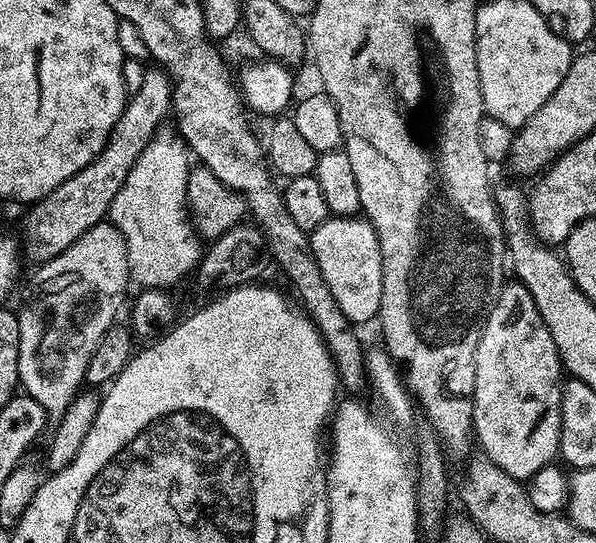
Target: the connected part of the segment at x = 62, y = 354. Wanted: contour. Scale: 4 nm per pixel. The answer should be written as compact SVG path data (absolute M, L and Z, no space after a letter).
M101 223L99 225L95 225L94 227L90 227L89 229L87 229L87 231L85 231L83 235L80 236L76 242L74 242L73 245L71 245L70 247L66 247L66 251L62 251L54 259L50 259L49 261L43 262L43 264L41 264L37 269L40 270L38 270L37 273L33 275L32 282L30 282L28 285L28 294L26 294L24 297L24 306L22 306L21 309L18 309L18 316L20 318L20 350L18 351L18 371L22 375L28 375L28 373L32 373L32 377L25 376L23 378L22 381L23 392L27 394L27 396L33 397L33 399L35 399L38 403L42 403L42 407L44 408L45 414L47 414L49 418L59 419L61 415L63 415L64 412L66 411L66 407L70 407L70 403L72 402L72 400L74 400L77 393L81 392L82 382L84 381L84 372L87 369L87 364L90 363L90 359L94 355L95 349L99 345L99 341L102 340L102 338L104 337L104 333L107 332L107 330L114 325L114 319L112 319L112 316L115 315L116 309L114 306L112 306L112 304L114 304L115 301L118 300L119 297L123 295L124 288L126 288L127 285L130 285L130 274L128 271L128 252L126 251L126 243L124 242L123 235L119 233L115 225L111 223Z

